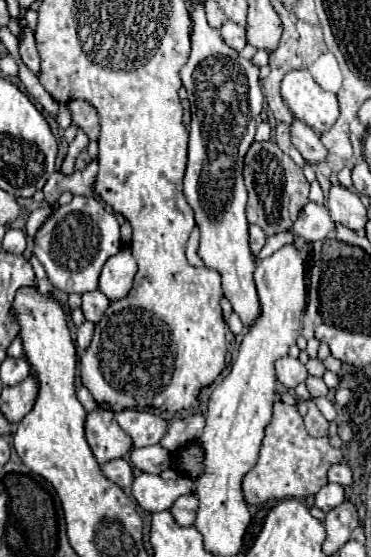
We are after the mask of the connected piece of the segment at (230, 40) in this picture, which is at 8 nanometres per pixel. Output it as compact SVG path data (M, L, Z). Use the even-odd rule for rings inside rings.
M226 21L222 27L220 27L220 33L222 33L222 39L226 45L230 45L232 49L236 51L242 51L244 45L246 45L246 29L232 23L232 21Z

